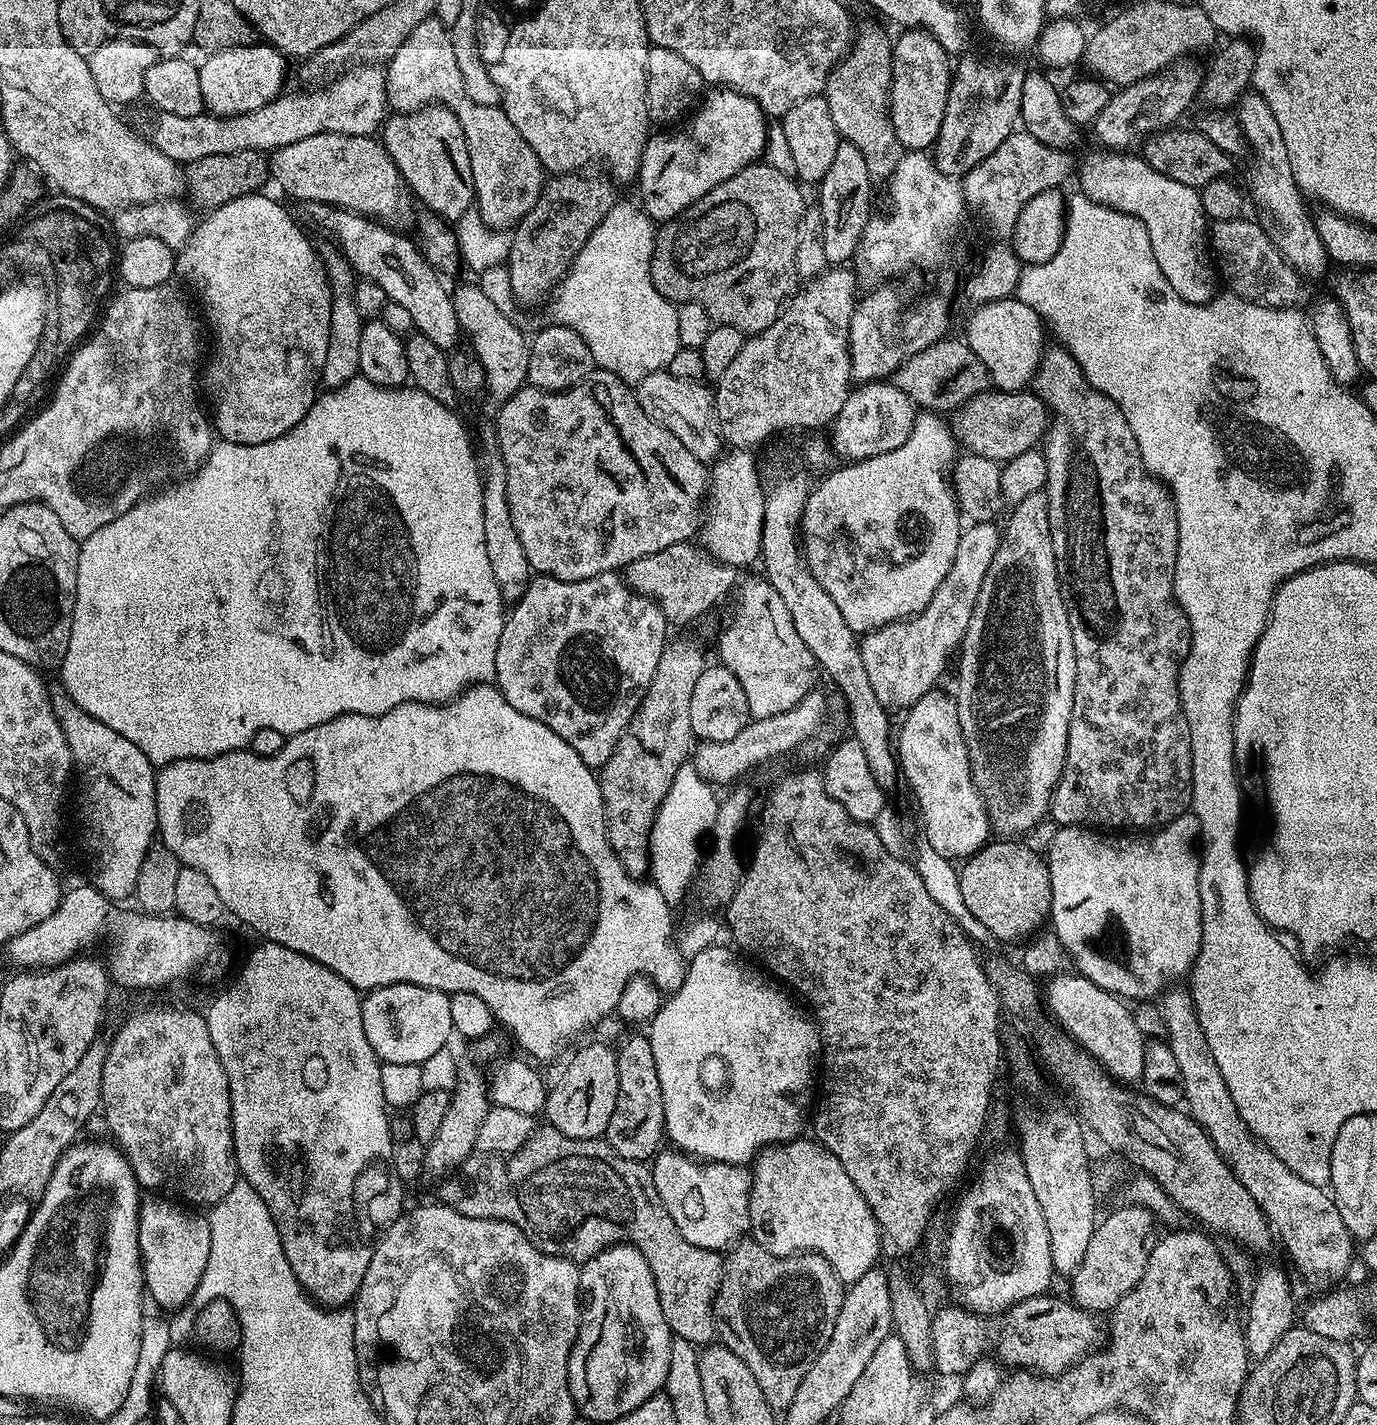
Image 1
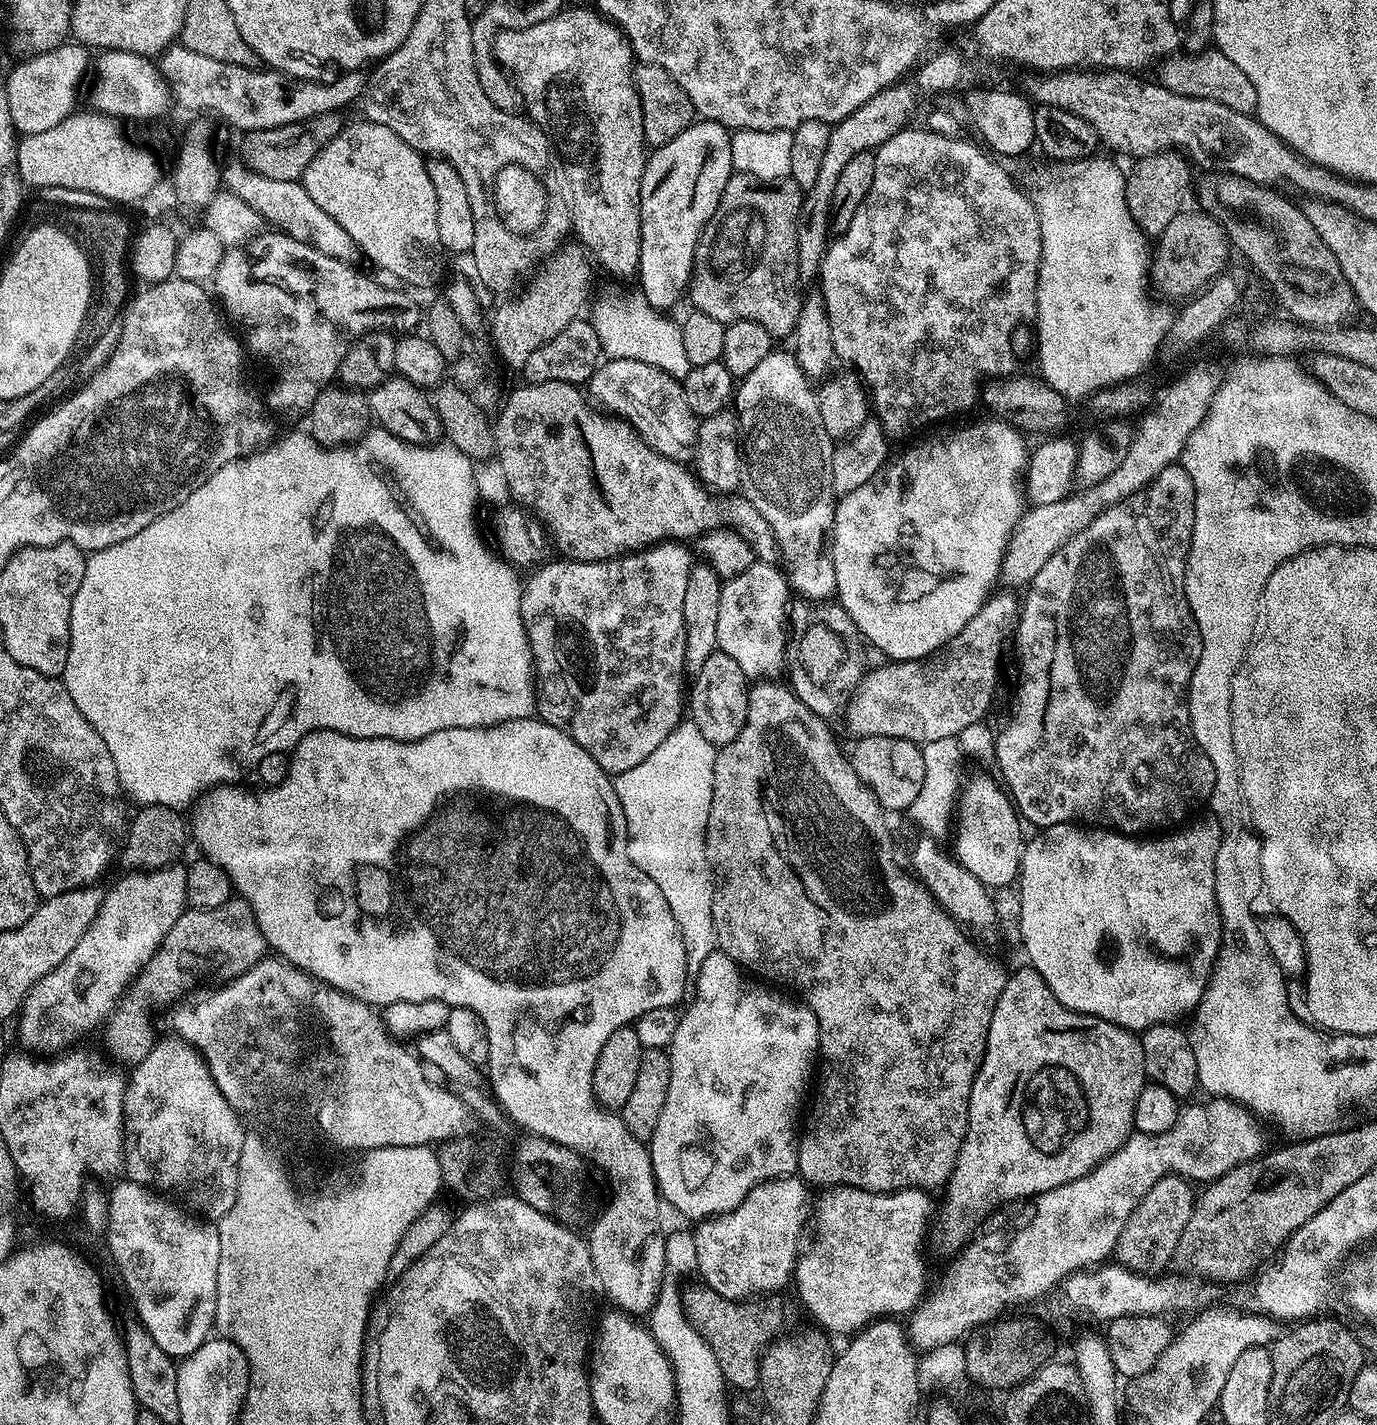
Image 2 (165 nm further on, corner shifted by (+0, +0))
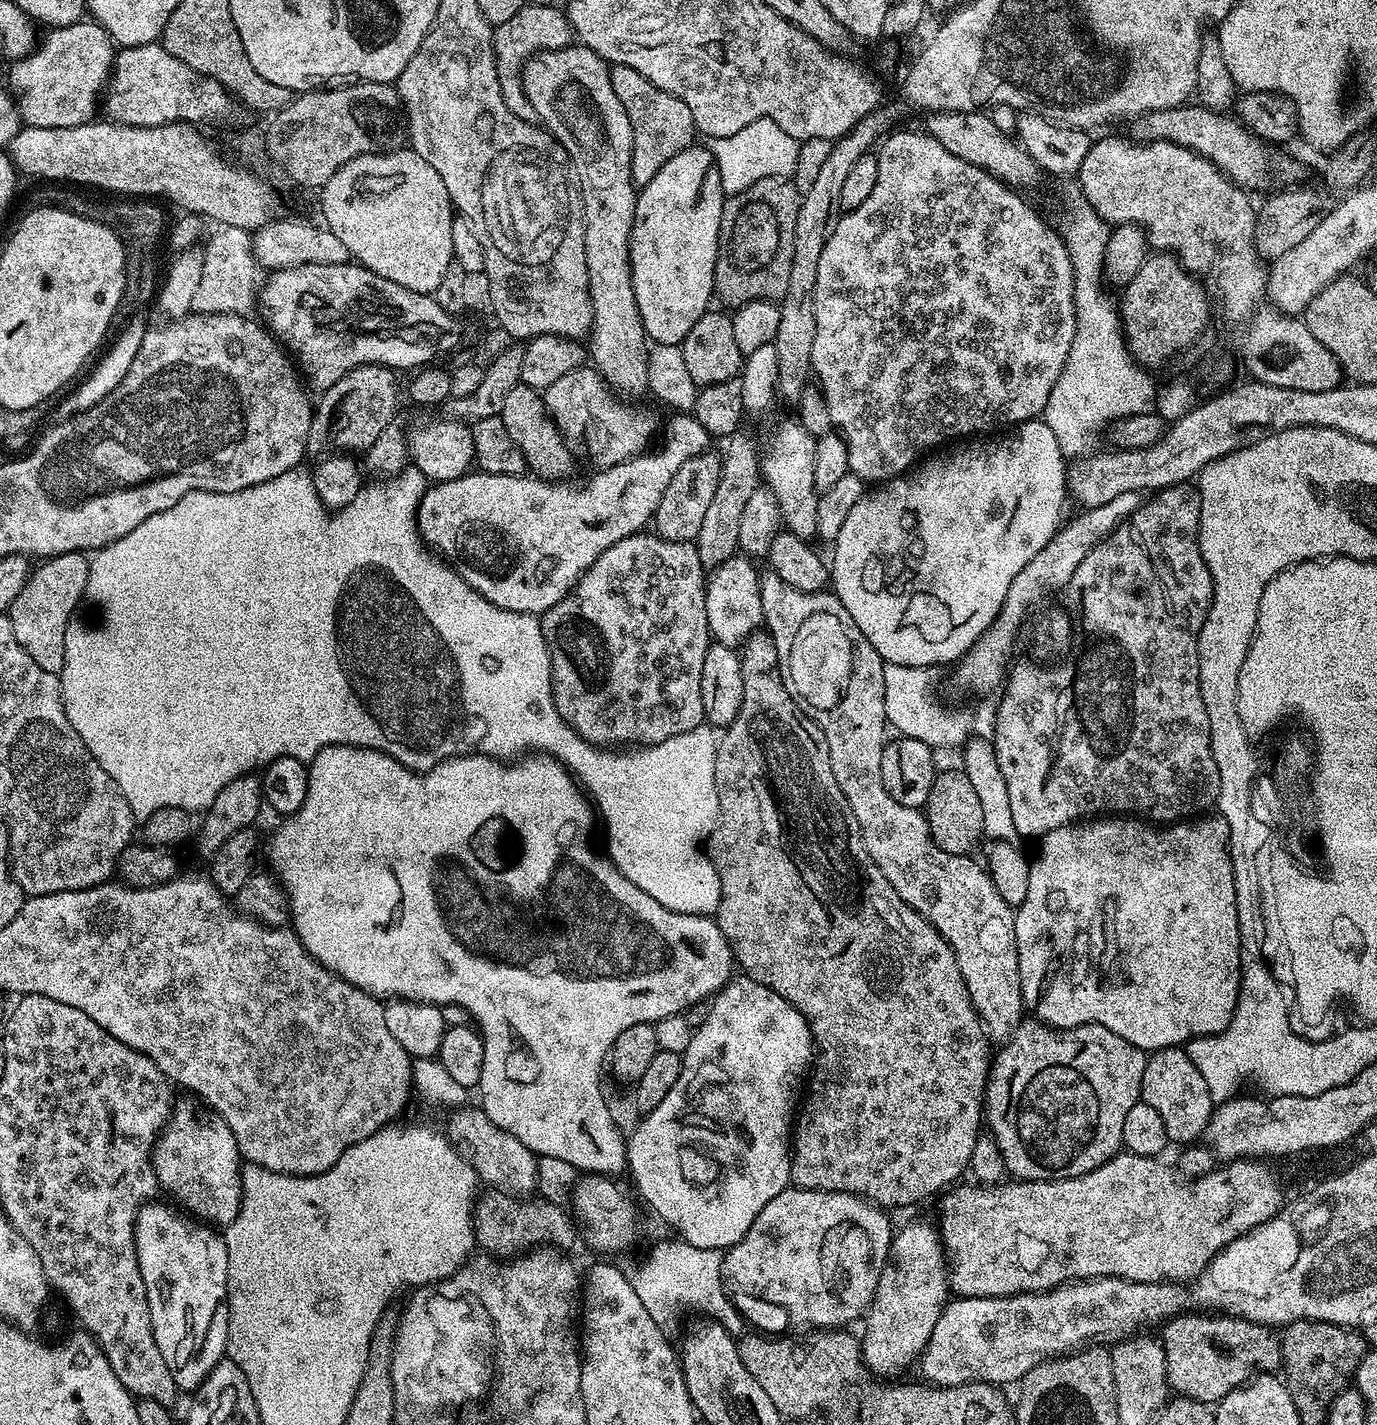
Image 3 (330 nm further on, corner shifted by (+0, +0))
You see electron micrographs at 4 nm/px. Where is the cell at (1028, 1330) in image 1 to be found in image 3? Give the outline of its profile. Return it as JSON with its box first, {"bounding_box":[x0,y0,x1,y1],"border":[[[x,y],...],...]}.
{"bounding_box":[1162,1314,1282,1406],"border":[[[1181,1314],[1167,1321],[1162,1343],[1168,1354],[1168,1382],[1173,1393],[1189,1396],[1209,1406],[1219,1404],[1235,1388],[1242,1388],[1249,1380],[1255,1380],[1261,1374],[1272,1374],[1282,1364],[1282,1344],[1267,1324],[1255,1324],[1237,1316],[1223,1314]]]}

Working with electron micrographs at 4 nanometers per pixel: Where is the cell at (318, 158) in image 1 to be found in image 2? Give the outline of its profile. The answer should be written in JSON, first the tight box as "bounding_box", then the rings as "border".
{"bounding_box":[302,118,446,288],"border":[[[363,118],[357,120],[357,124],[345,123],[340,133],[316,155],[310,166],[306,166],[302,177],[304,189],[314,202],[318,202],[321,210],[326,210],[326,214],[354,238],[363,255],[365,252],[374,263],[397,276],[402,283],[424,288],[439,278],[446,259],[438,238],[438,202],[434,198],[425,157],[402,142],[394,130]]]}

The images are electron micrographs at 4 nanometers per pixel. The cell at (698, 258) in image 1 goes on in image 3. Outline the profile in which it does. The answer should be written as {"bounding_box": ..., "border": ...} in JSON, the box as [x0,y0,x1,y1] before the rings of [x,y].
{"bounding_box":[716,176,802,306],"border":[[[771,176],[727,197],[720,249],[716,263],[716,291],[731,306],[755,300],[779,302],[790,286],[790,262],[794,258],[794,222],[802,193],[786,176]]]}

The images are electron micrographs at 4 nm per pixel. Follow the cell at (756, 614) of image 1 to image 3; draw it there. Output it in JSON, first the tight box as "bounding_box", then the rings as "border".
{"bounding_box":[706,554,764,649],"border":[[[743,554],[731,556],[717,568],[711,569],[706,580],[706,618],[711,639],[727,648],[739,649],[745,640],[764,624],[762,598],[760,597],[760,572],[753,561]]]}

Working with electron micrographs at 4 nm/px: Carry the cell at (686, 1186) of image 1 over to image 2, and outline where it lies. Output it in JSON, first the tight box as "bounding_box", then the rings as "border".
{"bounding_box":[694,1175,810,1302],"border":[[[799,1175],[780,1176],[777,1180],[767,1180],[754,1186],[754,1190],[750,1190],[750,1194],[746,1194],[746,1198],[742,1198],[742,1202],[738,1202],[738,1206],[734,1206],[729,1212],[699,1221],[694,1228],[699,1279],[718,1294],[722,1294],[722,1298],[737,1302],[759,1297],[756,1296],[759,1292],[776,1292],[787,1280],[789,1283],[798,1259],[796,1243],[800,1240],[804,1219],[807,1216],[809,1219],[810,1216],[808,1192],[809,1185],[805,1184]]]}

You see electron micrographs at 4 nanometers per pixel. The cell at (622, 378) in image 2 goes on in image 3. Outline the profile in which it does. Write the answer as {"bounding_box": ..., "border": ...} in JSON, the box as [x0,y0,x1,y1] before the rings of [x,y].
{"bounding_box":[542,366,656,469],"border":[[[591,366],[575,368],[570,374],[558,378],[554,386],[543,389],[542,399],[549,416],[558,425],[561,433],[569,441],[581,440],[585,450],[588,451],[589,458],[597,464],[595,466],[597,469],[612,468],[623,460],[631,460],[633,456],[641,455],[651,445],[648,443],[651,442],[652,431],[656,428],[655,418],[640,408],[627,408],[626,405],[619,404],[624,402],[617,399],[612,389],[600,377],[600,373]]]}

